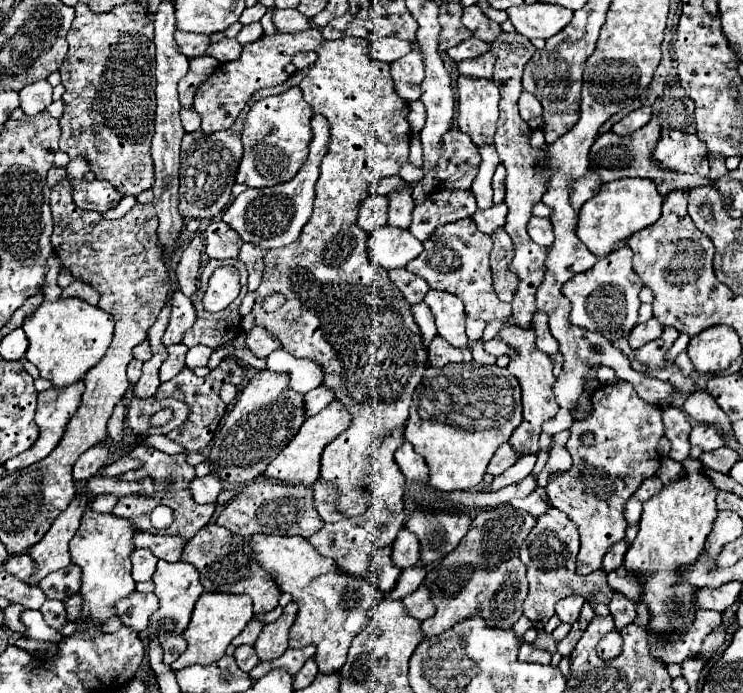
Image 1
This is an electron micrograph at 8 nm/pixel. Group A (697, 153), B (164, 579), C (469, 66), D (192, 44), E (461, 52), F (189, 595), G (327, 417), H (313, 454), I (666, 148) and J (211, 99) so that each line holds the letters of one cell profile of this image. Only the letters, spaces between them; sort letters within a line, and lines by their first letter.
A I
B F
C
D
E
G H
J

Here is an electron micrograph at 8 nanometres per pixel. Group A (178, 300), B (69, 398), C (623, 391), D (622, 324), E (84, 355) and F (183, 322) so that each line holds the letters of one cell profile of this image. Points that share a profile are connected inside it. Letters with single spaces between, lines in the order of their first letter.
A F
B
C
D
E

